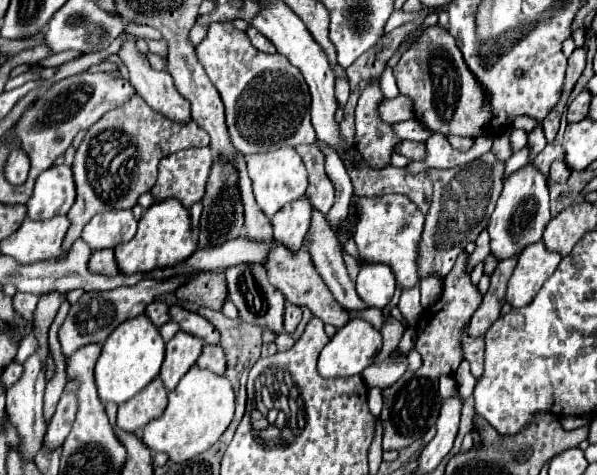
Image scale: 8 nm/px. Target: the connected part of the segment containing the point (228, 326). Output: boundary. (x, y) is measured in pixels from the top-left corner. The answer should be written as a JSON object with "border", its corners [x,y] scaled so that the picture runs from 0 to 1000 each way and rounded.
{"border":[[[323,644],[323,657],[343,665],[370,703],[370,720],[367,724],[370,724],[370,733],[377,741],[377,754],[380,754],[380,779],[377,779],[374,792],[387,804],[390,825],[394,825],[394,876],[387,884],[384,905],[394,905],[397,893],[407,880],[407,867],[410,867],[410,804],[414,804],[414,787],[417,787],[420,771],[430,762],[430,754],[437,749],[437,699],[441,699],[441,691],[410,686],[410,678],[404,678],[404,674],[397,682],[390,682],[390,674],[377,669],[370,657],[360,657],[353,648],[330,648],[330,644]]]}

